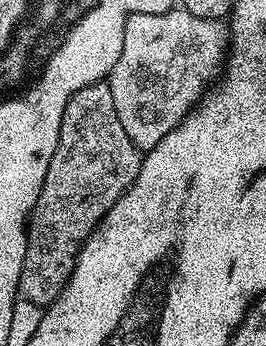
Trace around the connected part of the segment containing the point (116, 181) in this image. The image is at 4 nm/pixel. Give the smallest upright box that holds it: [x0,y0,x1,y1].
[19,82,143,309]

